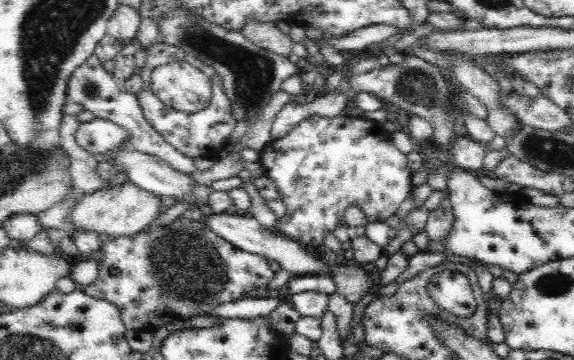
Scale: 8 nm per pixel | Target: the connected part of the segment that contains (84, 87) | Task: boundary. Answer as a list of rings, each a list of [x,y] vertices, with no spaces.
[[[92,54],[85,59],[82,65],[77,66],[70,74],[67,88],[65,89],[66,103],[81,105],[85,111],[92,112],[96,118],[105,119],[120,127],[127,129],[131,134],[128,146],[142,153],[158,156],[164,160],[172,169],[188,174],[196,171],[193,159],[188,159],[185,155],[176,151],[164,138],[148,123],[144,118],[143,110],[139,105],[136,94],[128,92],[119,84],[113,76],[106,72],[102,66],[100,58]]]

